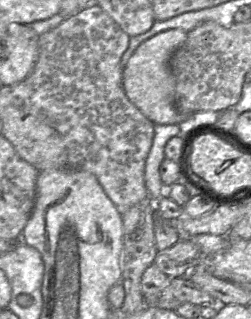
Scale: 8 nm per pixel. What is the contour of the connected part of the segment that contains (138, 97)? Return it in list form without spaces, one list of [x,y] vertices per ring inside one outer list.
[[[180,29],[162,31],[142,42],[129,58],[122,73],[127,98],[154,124],[178,124],[192,114],[184,114],[175,103],[175,78],[169,66],[172,54],[186,41],[188,32]]]

